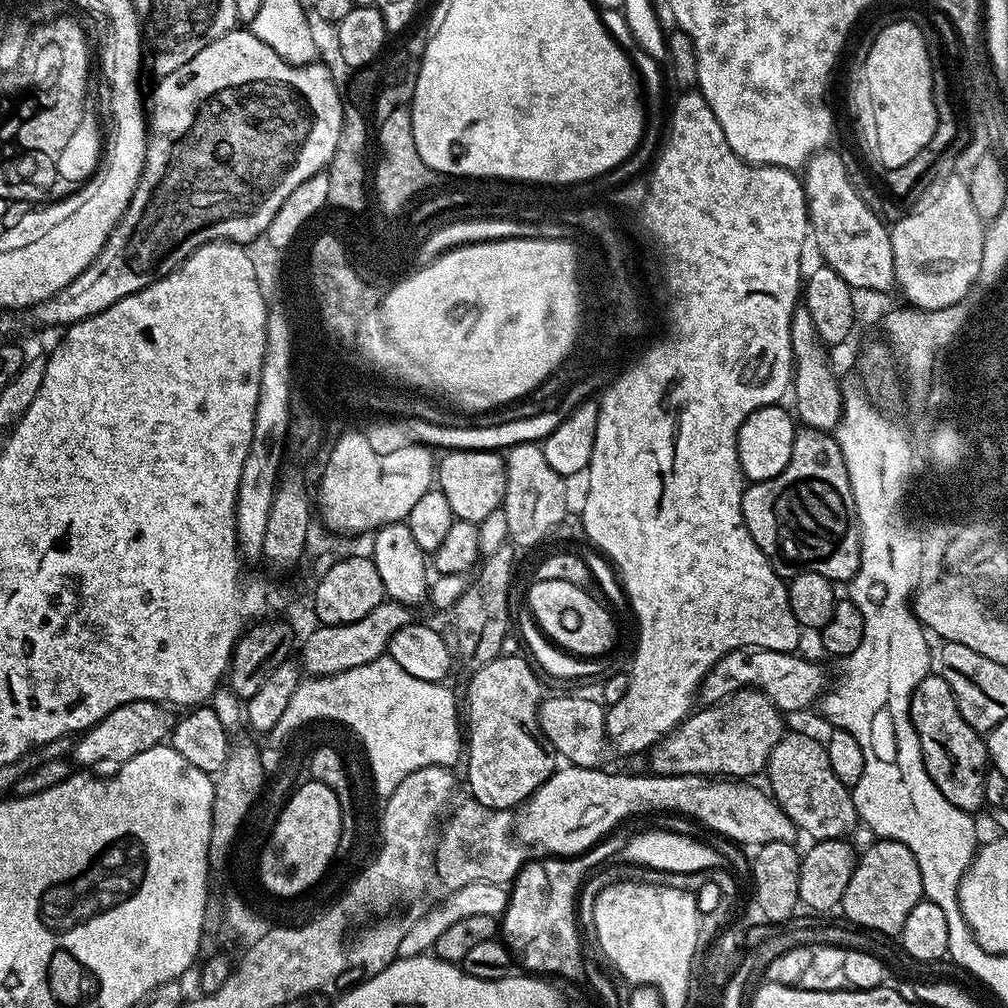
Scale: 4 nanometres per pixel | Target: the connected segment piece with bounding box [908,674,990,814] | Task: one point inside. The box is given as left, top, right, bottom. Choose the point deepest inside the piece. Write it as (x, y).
(956, 757)

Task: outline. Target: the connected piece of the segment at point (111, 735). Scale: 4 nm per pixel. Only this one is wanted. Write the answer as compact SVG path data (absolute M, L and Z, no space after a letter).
M135 700L129 704L119 704L113 712L106 714L92 728L85 728L73 743L71 759L80 764L125 764L130 758L150 750L155 744L163 744L172 735L177 717L172 716L173 709L155 700Z

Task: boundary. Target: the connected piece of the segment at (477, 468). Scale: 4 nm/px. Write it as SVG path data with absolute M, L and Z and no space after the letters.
M448 450L438 460L438 490L450 502L453 517L479 522L502 507L506 494L506 460L496 450Z

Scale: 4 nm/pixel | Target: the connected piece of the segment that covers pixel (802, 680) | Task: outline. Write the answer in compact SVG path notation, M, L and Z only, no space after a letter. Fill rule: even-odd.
M753 648L726 654L700 683L699 699L705 705L719 704L741 688L759 688L781 713L800 712L813 707L810 703L810 658L800 658L791 652L775 652Z

